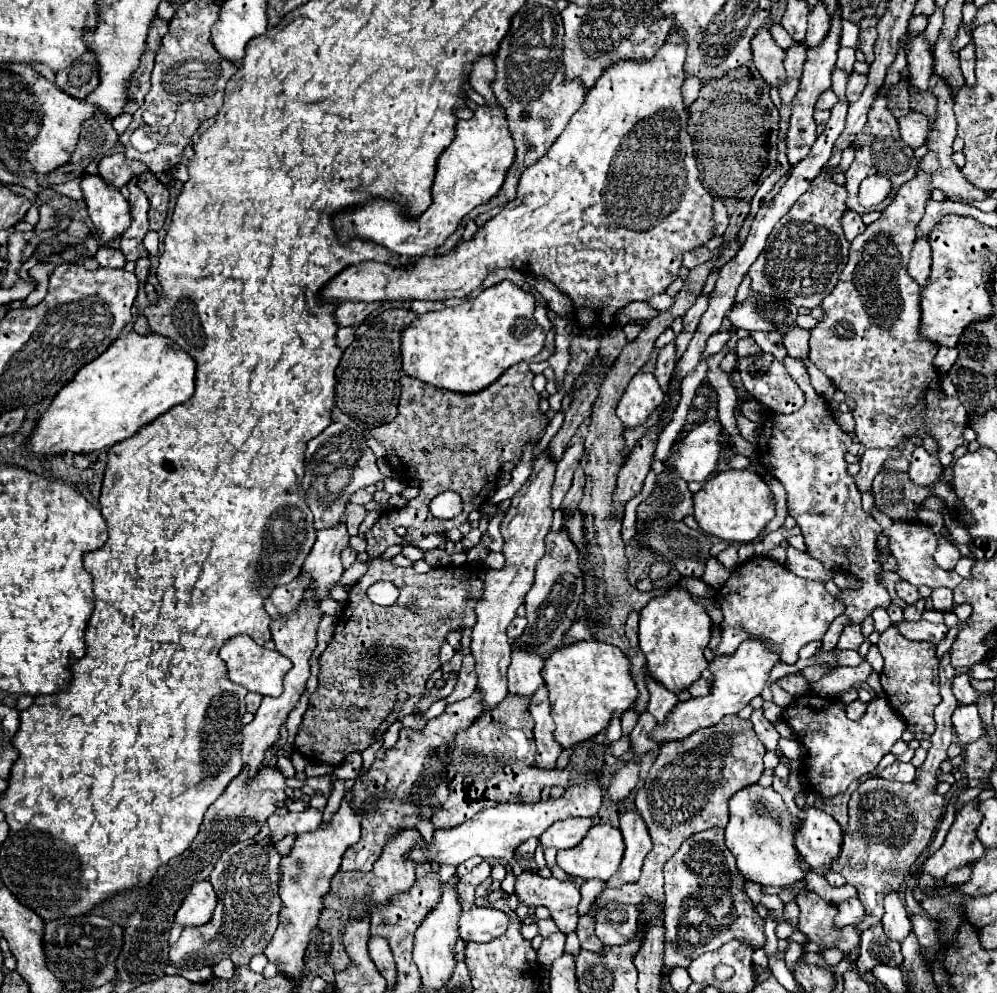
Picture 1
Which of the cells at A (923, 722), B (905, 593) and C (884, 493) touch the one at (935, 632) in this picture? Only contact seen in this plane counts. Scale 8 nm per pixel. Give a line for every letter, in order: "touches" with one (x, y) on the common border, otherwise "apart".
A: touches (912, 639)
B: apart
C: apart

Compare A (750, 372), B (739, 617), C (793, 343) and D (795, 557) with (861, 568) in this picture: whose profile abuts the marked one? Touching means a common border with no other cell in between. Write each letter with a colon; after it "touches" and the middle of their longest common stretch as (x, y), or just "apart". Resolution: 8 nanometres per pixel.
A: touches (798, 386)
B: touches (841, 603)
C: touches (795, 359)
D: touches (819, 561)

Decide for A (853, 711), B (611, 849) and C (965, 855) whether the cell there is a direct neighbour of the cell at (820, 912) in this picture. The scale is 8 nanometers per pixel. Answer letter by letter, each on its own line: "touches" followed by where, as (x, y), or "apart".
A: apart
B: apart
C: apart

